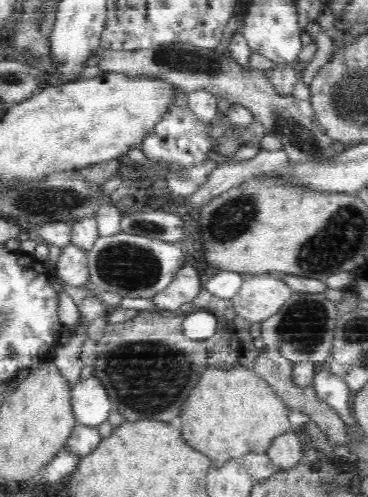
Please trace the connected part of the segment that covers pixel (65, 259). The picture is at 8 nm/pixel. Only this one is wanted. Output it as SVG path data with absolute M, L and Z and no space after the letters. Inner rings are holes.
M70 243L61 248L55 275L68 286L82 286L91 281L87 263L87 253Z

